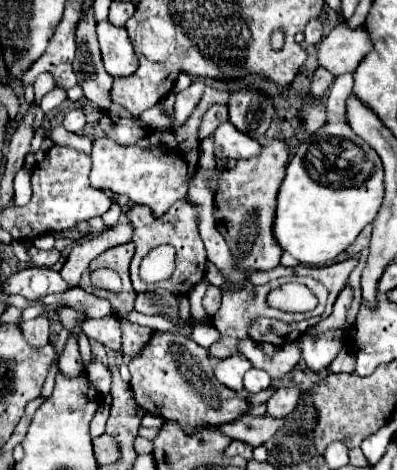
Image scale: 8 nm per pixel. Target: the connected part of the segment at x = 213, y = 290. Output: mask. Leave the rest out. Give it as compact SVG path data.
M210 286L210 288L206 290L206 296L204 296L204 300L202 300L202 304L204 304L204 310L206 310L210 316L214 316L214 314L218 312L220 300L222 300L222 290L220 290L220 288L216 288L216 286Z

